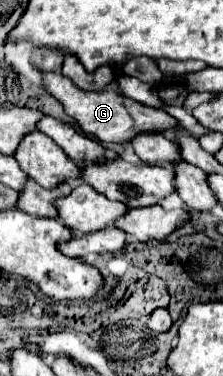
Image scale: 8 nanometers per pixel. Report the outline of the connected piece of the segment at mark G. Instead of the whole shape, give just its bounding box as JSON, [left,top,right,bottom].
[41,73,177,143]

